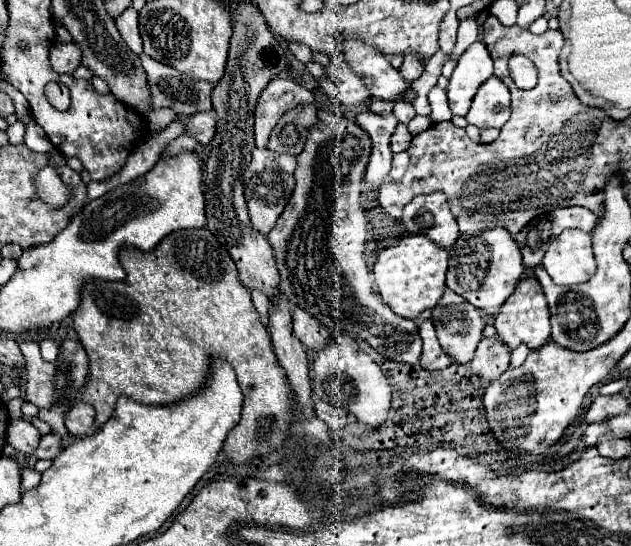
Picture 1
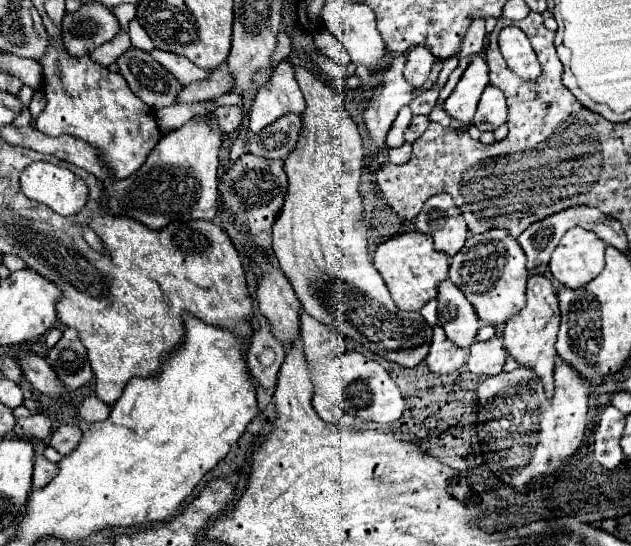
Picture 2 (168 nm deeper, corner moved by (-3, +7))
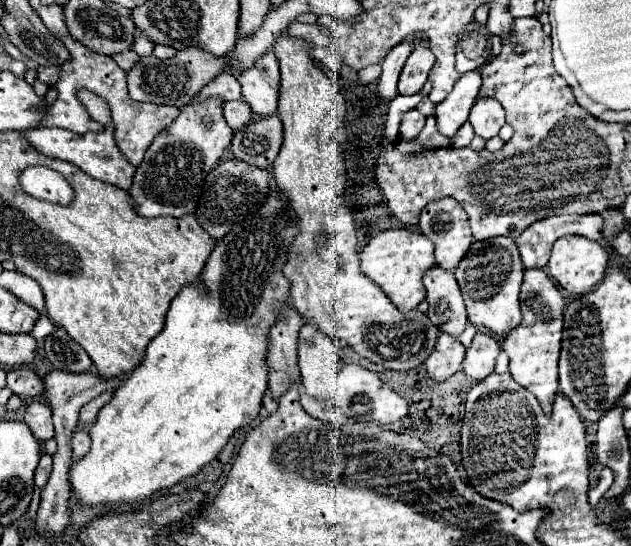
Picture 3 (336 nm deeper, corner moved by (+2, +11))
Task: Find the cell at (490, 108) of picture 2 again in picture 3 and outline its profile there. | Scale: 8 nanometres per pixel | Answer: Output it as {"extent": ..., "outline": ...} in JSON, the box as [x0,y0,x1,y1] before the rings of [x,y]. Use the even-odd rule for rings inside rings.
{"extent":[469,98,505,140],"outline":[[[495,98],[479,100],[471,108],[469,122],[471,122],[471,126],[473,126],[473,130],[475,130],[477,136],[481,136],[483,140],[491,140],[493,136],[499,134],[501,126],[505,124],[503,106]]]}

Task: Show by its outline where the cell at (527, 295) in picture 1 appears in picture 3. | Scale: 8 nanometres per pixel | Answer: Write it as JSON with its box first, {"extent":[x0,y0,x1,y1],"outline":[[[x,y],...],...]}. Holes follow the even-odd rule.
{"extent":[503,270,565,416],"outline":[[[525,270],[523,286],[521,286],[521,312],[523,322],[515,332],[507,334],[503,340],[503,350],[509,354],[509,372],[513,380],[527,388],[541,404],[543,412],[551,416],[555,394],[559,392],[559,350],[561,350],[561,332],[563,332],[563,310],[565,300],[559,288],[543,270]]]}

